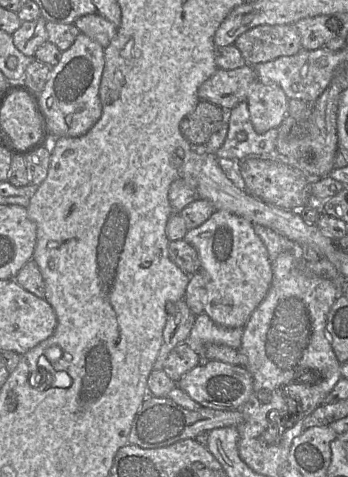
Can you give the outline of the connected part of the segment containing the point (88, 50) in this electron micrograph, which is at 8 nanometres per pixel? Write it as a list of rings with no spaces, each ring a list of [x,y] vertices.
[[[81,32],[73,45],[62,52],[59,63],[51,68],[40,93],[41,105],[52,132],[51,145],[58,138],[83,136],[98,122],[102,115],[99,88],[104,66],[104,48]]]

